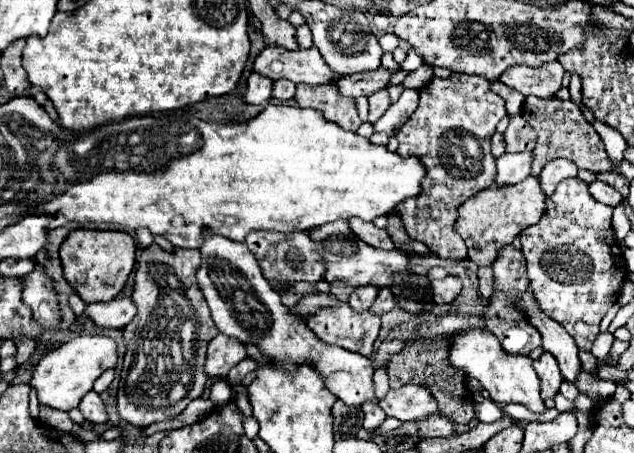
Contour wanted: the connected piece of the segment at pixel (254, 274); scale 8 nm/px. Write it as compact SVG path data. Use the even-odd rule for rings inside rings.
M206 231L200 255L202 265L198 267L196 281L208 301L212 319L220 333L236 337L244 345L254 345L270 359L268 365L274 369L294 373L300 365L310 365L324 379L326 389L350 407L358 407L366 401L378 403L378 397L374 395L372 361L358 353L340 349L338 345L324 343L306 327L300 315L290 313L290 307L282 303L280 293L276 293L264 279L258 261L244 243Z

